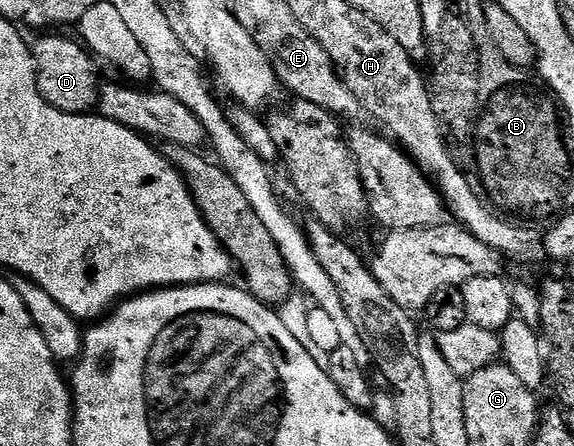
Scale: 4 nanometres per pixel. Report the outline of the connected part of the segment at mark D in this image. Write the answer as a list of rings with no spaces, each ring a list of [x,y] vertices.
[[[45,33],[41,40],[32,44],[33,60],[37,66],[39,93],[55,109],[68,115],[79,115],[90,110],[98,102],[99,82],[94,56],[76,38],[64,39],[61,33]]]

